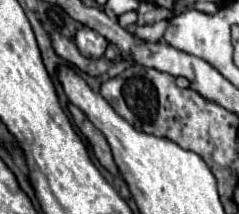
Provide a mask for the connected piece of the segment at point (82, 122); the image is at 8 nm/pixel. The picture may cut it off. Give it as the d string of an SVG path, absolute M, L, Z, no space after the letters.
M69 104L69 112L73 114L75 126L77 126L77 128L83 132L83 136L89 140L89 144L91 144L97 160L101 162L101 166L103 166L105 170L109 170L111 174L119 176L119 170L117 170L117 166L115 166L115 160L113 160L113 156L111 156L111 148L109 148L105 136L87 120L87 116L85 116L77 106Z

